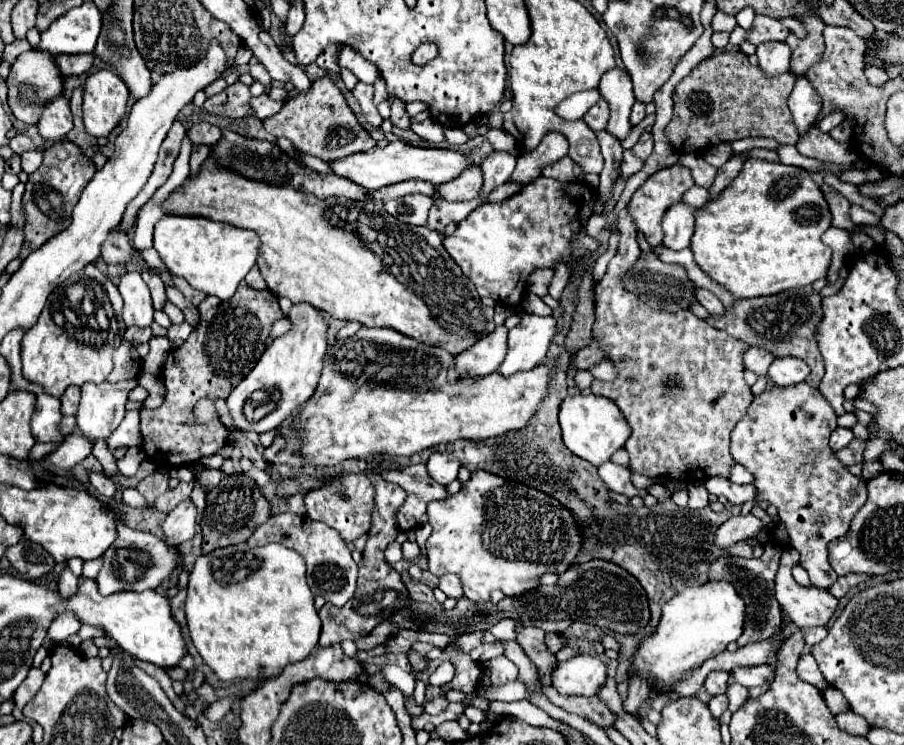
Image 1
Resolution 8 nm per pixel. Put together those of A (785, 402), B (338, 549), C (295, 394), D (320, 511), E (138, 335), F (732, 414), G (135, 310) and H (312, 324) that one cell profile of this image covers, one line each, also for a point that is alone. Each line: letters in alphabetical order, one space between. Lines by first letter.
A
B
C H
D
E
F
G

